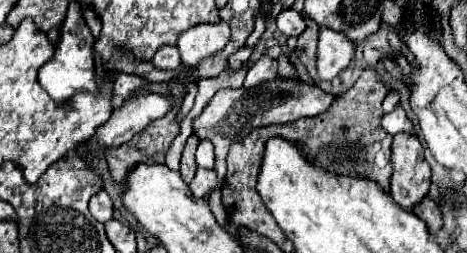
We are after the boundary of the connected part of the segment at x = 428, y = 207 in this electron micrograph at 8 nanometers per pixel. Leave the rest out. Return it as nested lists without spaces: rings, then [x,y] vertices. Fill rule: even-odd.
[[[425,197],[419,205],[415,205],[413,213],[423,219],[427,223],[427,229],[429,229],[429,235],[437,235],[443,221],[441,221],[441,211],[437,207],[437,203],[431,199],[431,197]]]

